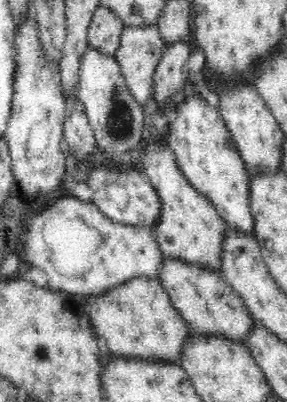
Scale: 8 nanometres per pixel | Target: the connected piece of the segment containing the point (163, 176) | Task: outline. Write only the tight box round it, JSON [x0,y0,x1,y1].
[140,139,228,274]

